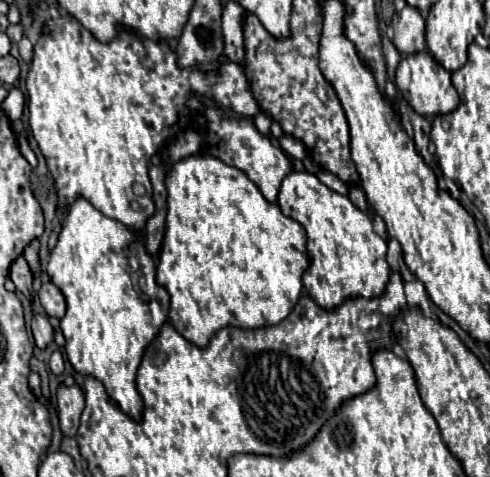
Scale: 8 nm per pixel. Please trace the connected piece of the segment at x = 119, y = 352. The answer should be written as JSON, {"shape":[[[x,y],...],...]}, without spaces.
{"shape":[[[77,197],[61,219],[61,231],[57,235],[57,245],[51,253],[47,273],[51,281],[61,289],[67,301],[67,311],[61,319],[61,331],[65,335],[65,351],[81,375],[93,375],[99,379],[107,395],[133,419],[141,417],[143,401],[135,387],[137,367],[145,347],[153,341],[161,325],[169,319],[169,293],[155,281],[155,259],[145,249],[139,231],[125,227],[99,213],[87,199]]]}

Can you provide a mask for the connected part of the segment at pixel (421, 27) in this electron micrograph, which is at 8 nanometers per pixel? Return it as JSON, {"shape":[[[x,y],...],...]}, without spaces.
{"shape":[[[405,7],[393,15],[393,45],[401,55],[415,55],[425,49],[425,21],[415,7]]]}

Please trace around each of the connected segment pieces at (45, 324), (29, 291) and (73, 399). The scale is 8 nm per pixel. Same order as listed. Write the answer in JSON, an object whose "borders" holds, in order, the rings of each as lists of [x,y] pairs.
{"borders":[[[[35,315],[35,317],[33,317],[31,333],[33,333],[35,345],[37,345],[39,349],[45,349],[45,347],[53,341],[53,327],[51,327],[51,323],[47,321],[45,315]]],[[[17,257],[13,267],[11,267],[11,281],[15,283],[15,287],[29,299],[29,303],[33,303],[33,287],[31,287],[31,271],[29,271],[29,265],[23,257]]],[[[59,385],[57,387],[57,411],[59,411],[59,423],[63,435],[75,437],[81,417],[81,407],[85,407],[85,397],[79,385]]]]}

